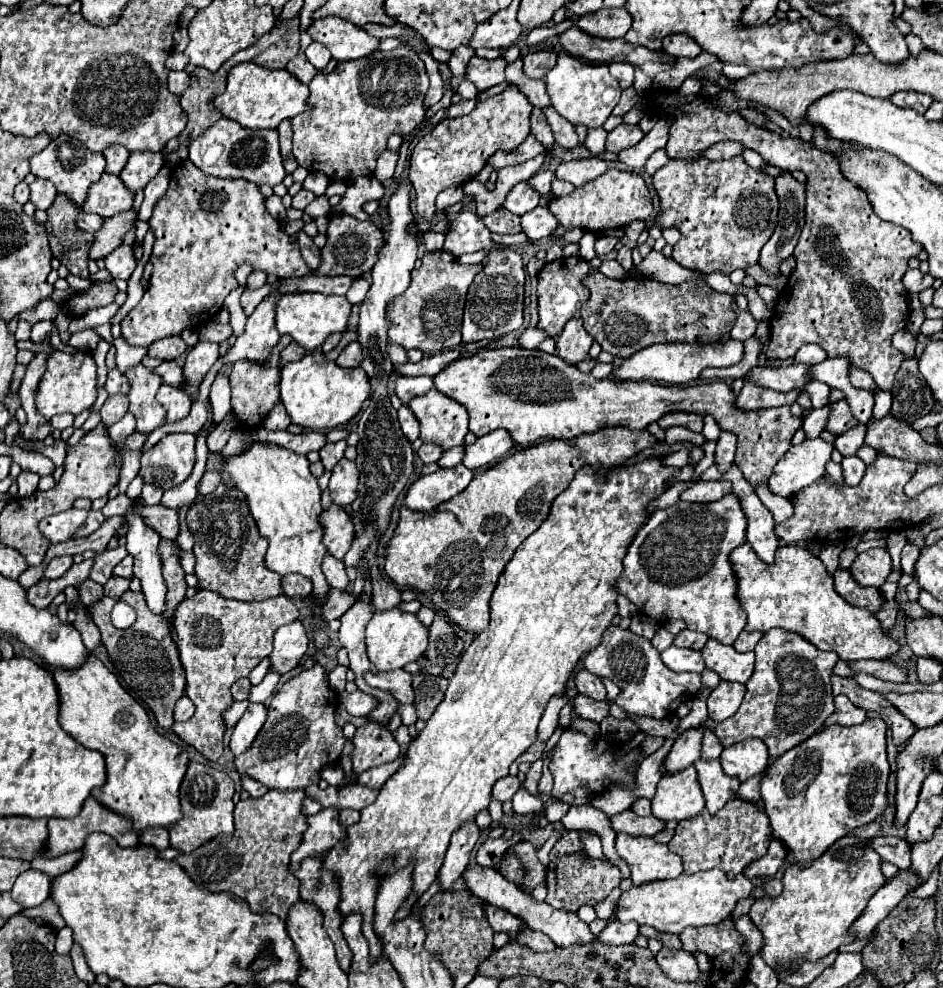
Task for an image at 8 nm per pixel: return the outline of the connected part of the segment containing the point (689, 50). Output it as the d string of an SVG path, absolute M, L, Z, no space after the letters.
M686 33L668 35L662 43L664 43L664 51L674 57L696 57L702 53L700 45Z

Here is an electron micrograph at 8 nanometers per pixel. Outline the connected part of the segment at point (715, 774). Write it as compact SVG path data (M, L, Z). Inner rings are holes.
M702 761L694 763L698 771L698 781L702 785L702 793L706 799L706 809L714 815L720 811L730 799L736 797L740 781L722 771L720 761Z

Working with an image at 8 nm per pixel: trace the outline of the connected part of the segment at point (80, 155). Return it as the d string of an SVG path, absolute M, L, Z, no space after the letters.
M70 135L54 137L46 149L30 157L30 169L36 177L50 179L60 193L66 193L74 203L82 203L86 199L86 191L92 181L96 181L104 173L106 159L102 153L92 153L88 147L82 147L82 141Z

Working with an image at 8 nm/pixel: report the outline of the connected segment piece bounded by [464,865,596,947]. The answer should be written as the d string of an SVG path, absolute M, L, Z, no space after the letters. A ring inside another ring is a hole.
M474 865L472 869L466 869L466 871L464 871L464 879L466 879L468 889L470 889L476 897L480 897L482 901L486 901L486 903L490 903L490 905L502 907L502 909L510 911L512 915L524 919L530 929L546 933L558 947L586 945L586 943L592 943L592 941L596 939L594 933L590 931L590 927L588 927L584 921L580 921L576 913L570 913L570 911L564 911L564 909L554 909L554 907L548 905L548 903L538 903L538 901L534 901L530 895L522 893L512 881L508 881L508 879L506 879L502 873L498 873L496 869Z

